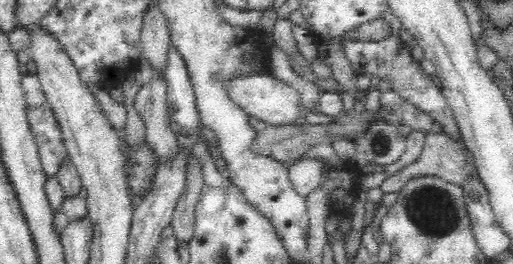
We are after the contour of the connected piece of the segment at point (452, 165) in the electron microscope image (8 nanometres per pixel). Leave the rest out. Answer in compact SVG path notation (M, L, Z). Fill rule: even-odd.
M430 130L425 132L425 146L420 157L414 163L400 168L394 175L387 177L380 186L380 189L382 189L383 193L396 193L410 179L420 177L420 175L440 177L450 183L463 187L464 180L472 174L478 176L473 162L473 155L467 150L465 144L450 139L443 131Z

